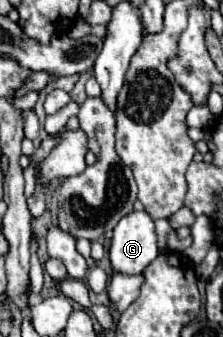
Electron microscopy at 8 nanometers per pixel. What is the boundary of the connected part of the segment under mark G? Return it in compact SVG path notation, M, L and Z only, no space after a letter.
M146 211L124 215L110 243L112 267L120 273L142 273L158 257L154 221Z

